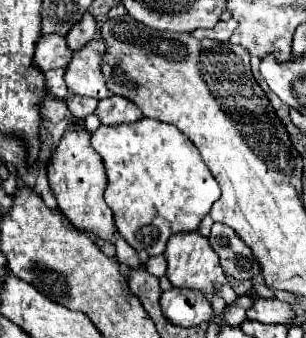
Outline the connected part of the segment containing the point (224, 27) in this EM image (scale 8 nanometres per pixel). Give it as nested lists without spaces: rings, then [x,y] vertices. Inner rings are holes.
[[[227,20],[227,22],[217,22],[213,28],[209,30],[195,30],[193,36],[197,38],[211,38],[211,40],[219,40],[219,42],[227,42],[229,36],[233,34],[233,30],[237,28],[237,20]]]

